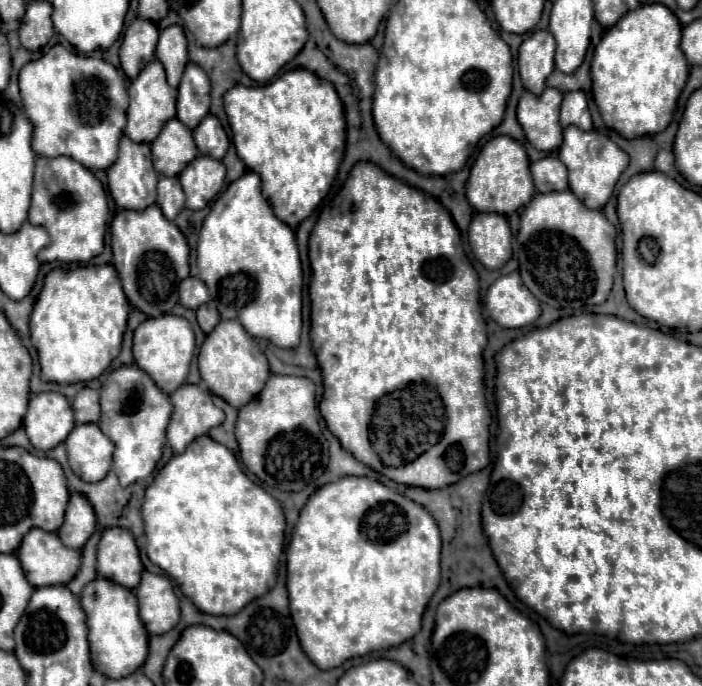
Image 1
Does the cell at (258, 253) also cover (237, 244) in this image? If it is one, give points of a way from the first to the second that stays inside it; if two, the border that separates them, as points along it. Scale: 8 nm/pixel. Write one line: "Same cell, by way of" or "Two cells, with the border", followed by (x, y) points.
Same cell, by way of (245, 253)

